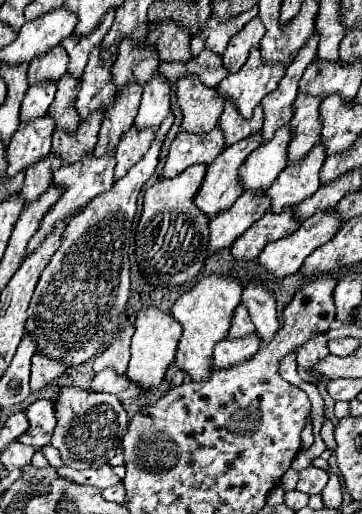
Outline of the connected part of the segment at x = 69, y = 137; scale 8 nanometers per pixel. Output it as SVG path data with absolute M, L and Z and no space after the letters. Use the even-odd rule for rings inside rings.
M96 112L86 120L86 124L80 124L74 134L66 134L62 130L54 132L52 152L58 152L58 156L62 156L62 166L80 162L96 148L100 122L102 122L102 114Z

